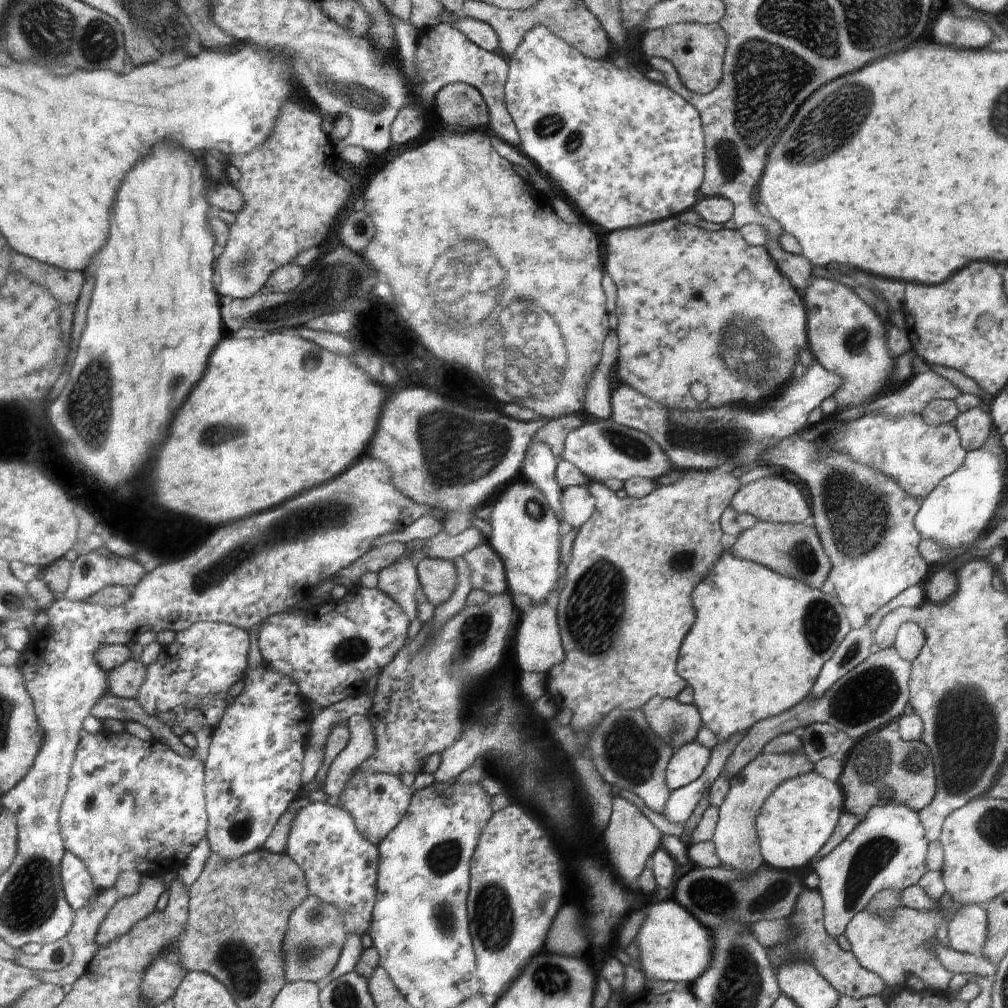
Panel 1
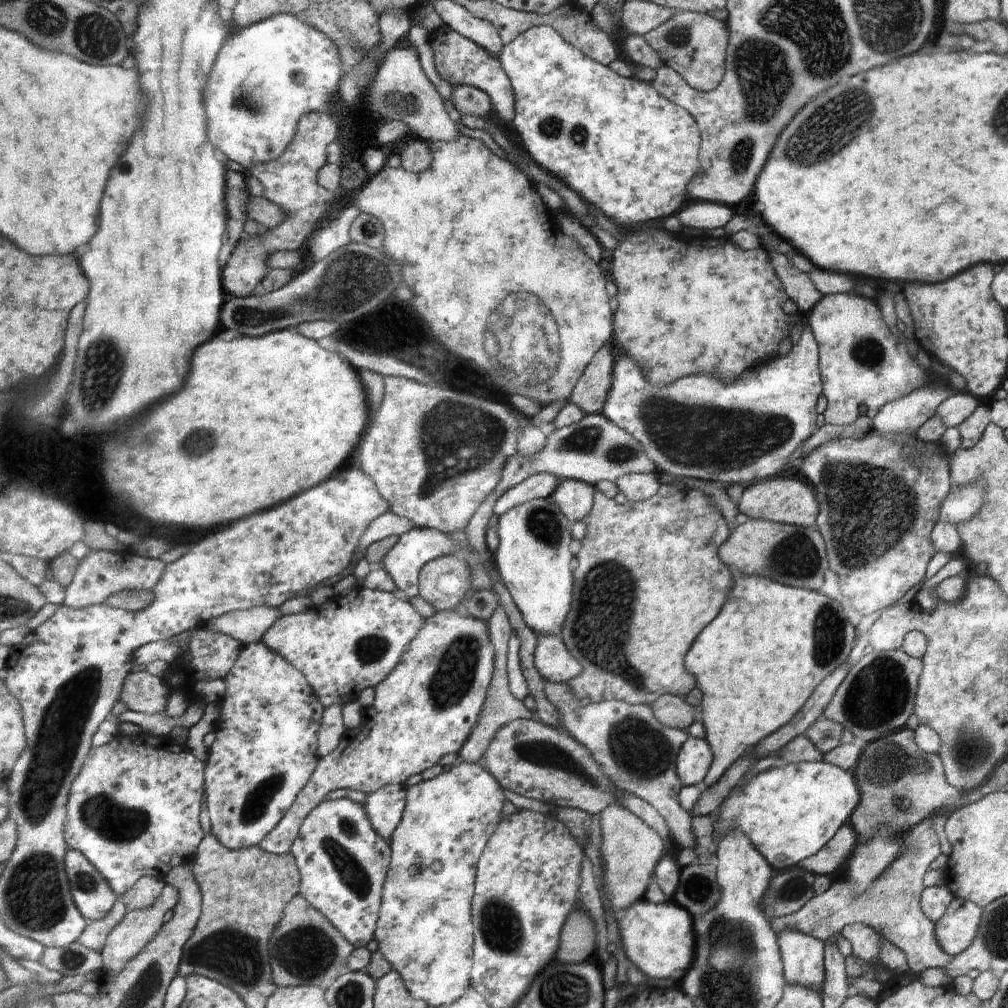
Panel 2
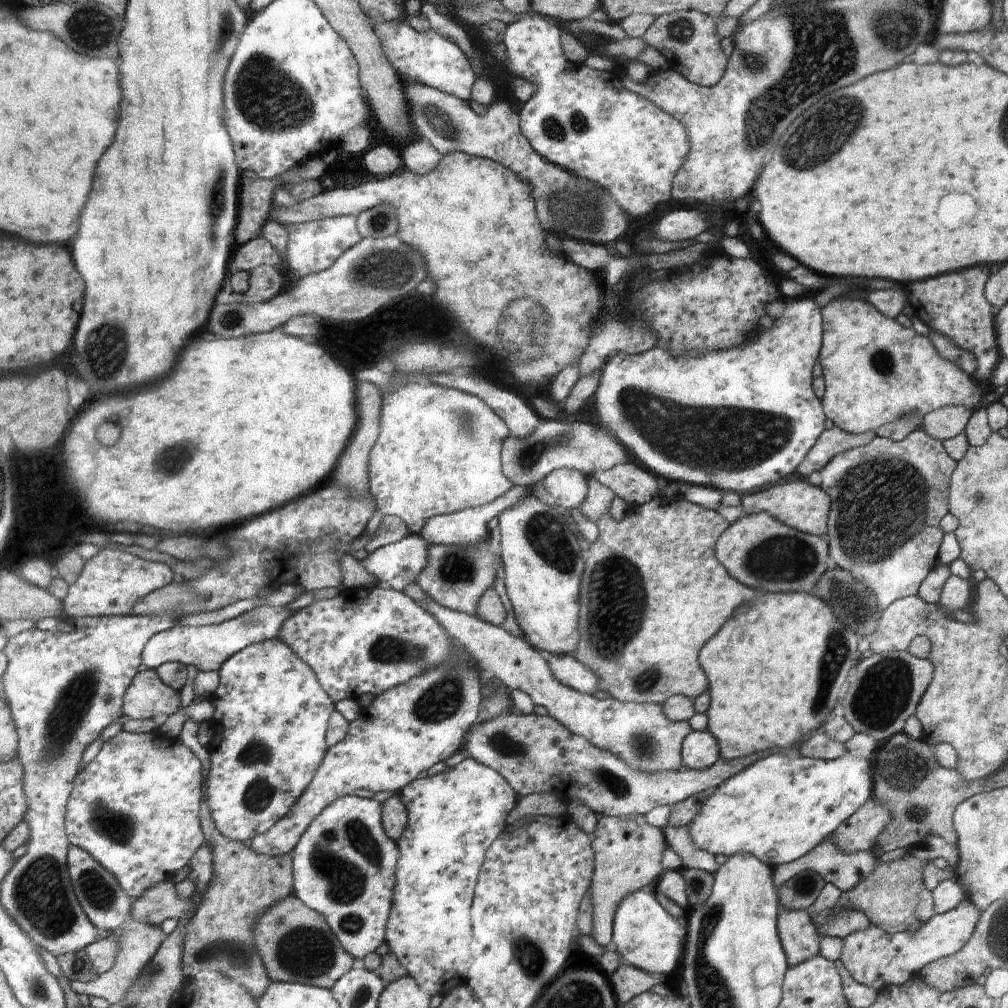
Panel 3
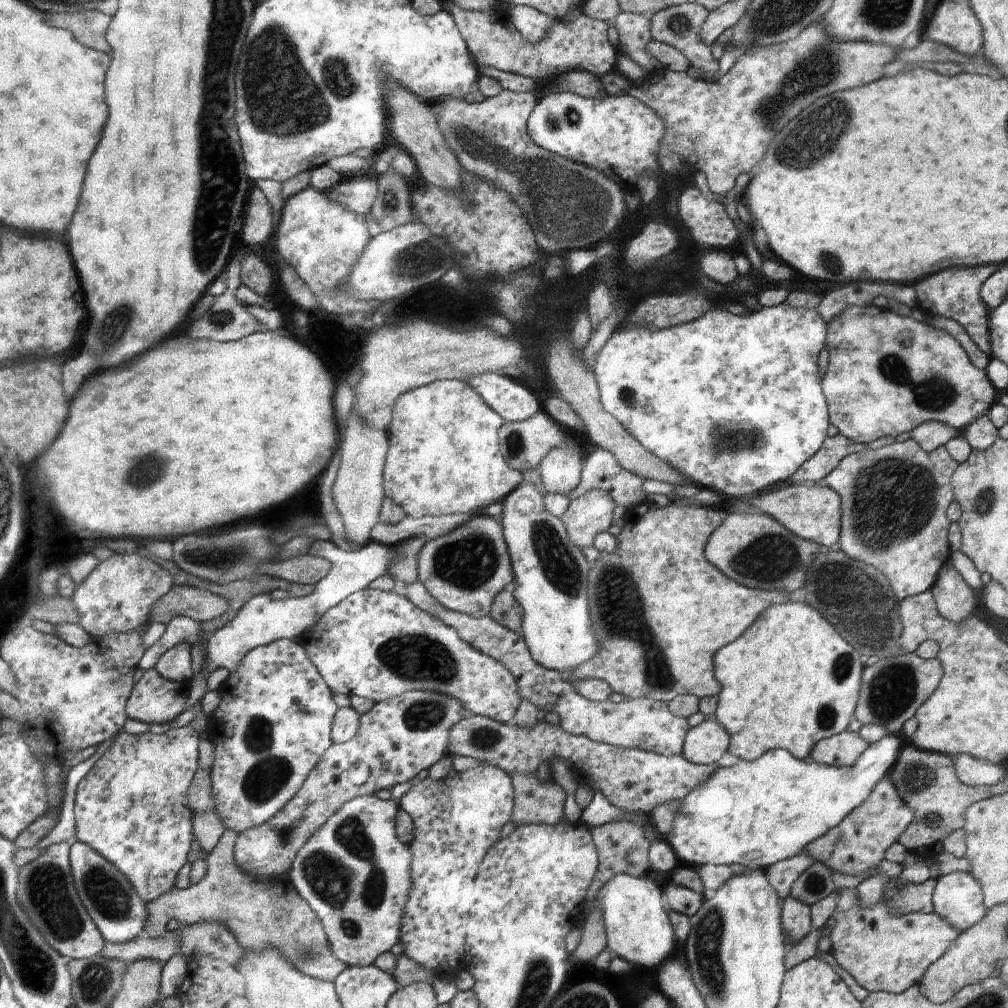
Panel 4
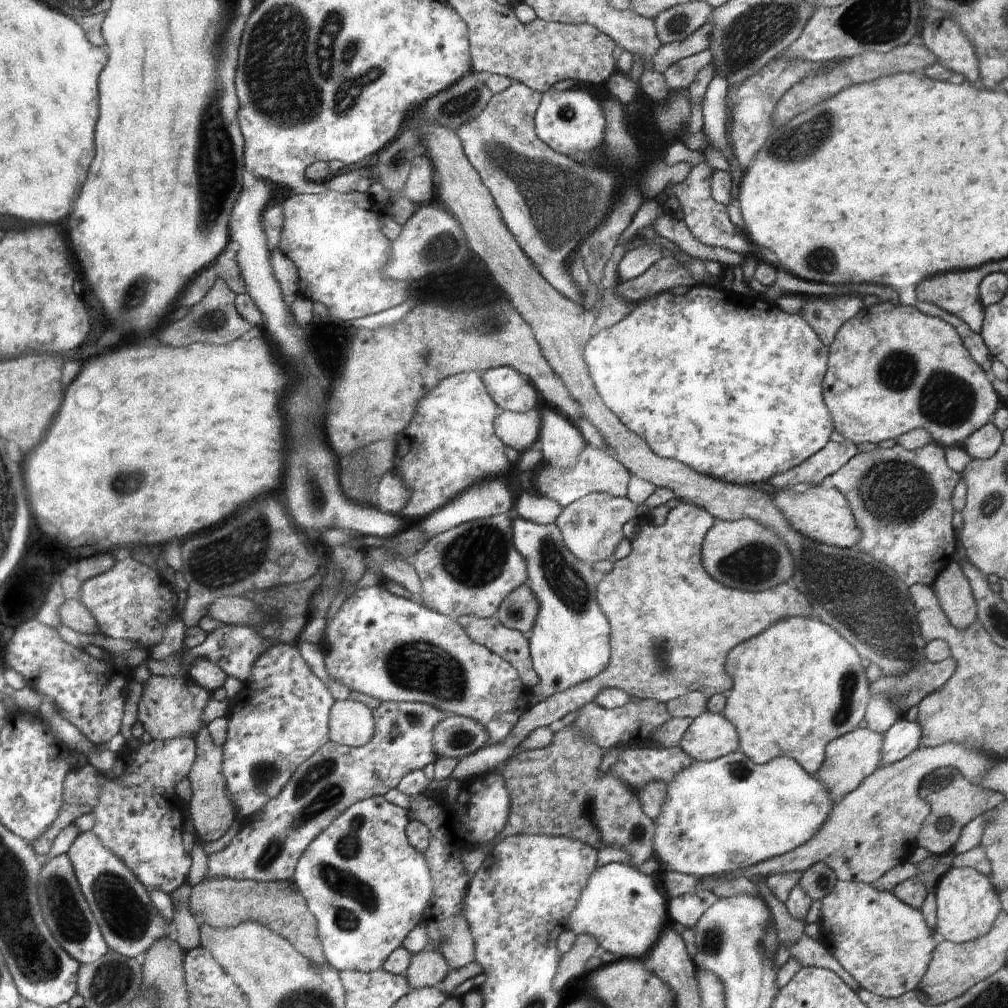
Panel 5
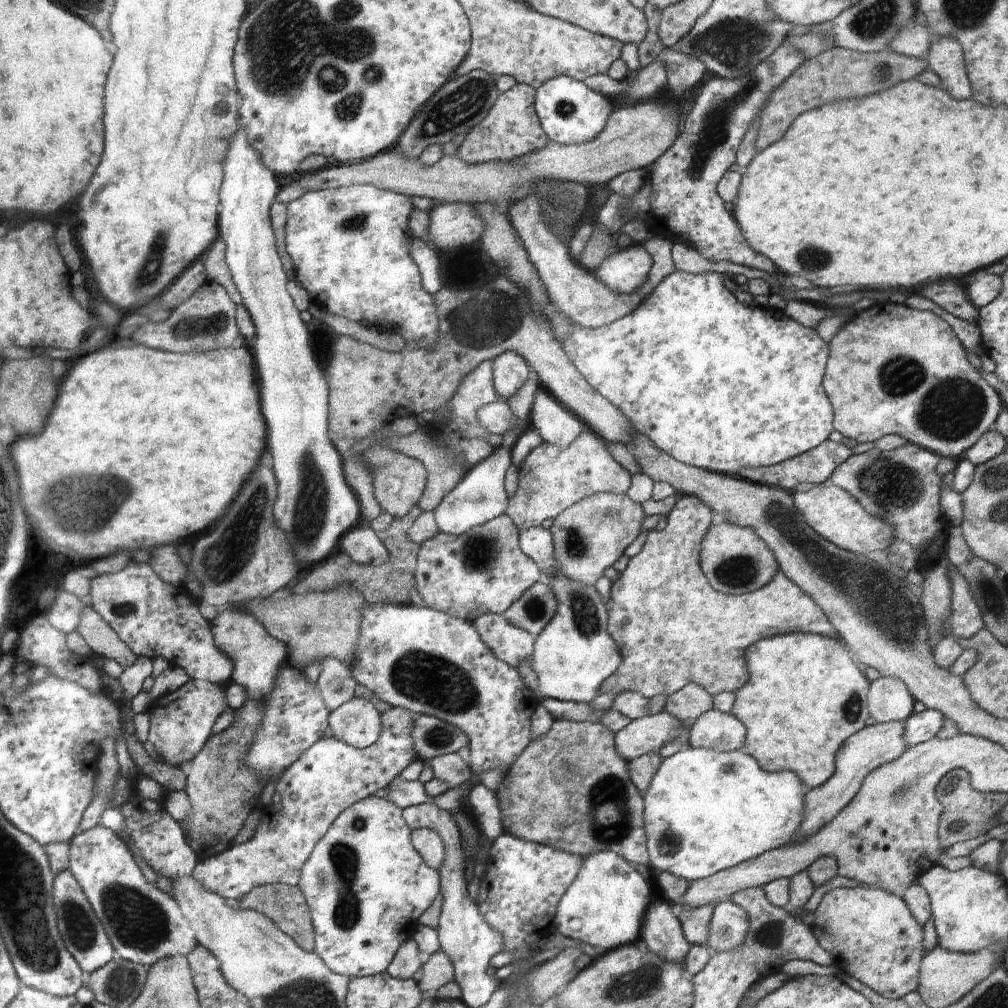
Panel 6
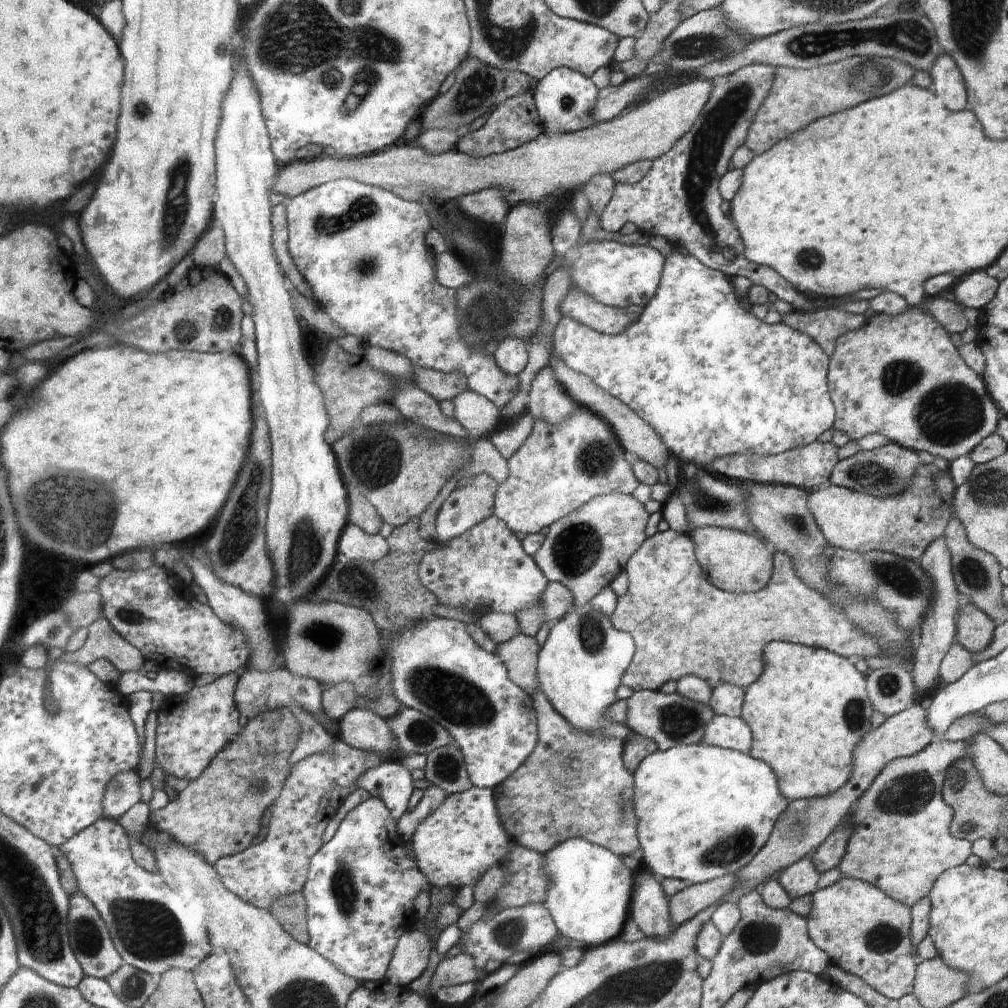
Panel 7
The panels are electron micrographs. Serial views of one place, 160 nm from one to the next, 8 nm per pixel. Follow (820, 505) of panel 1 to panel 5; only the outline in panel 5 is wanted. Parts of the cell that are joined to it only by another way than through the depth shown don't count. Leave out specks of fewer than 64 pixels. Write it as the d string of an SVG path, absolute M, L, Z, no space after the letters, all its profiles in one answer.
M931 442L926 444L926 446L922 446L922 448L916 448L916 450L906 450L906 448L898 446L898 444L890 443L880 445L871 452L864 452L863 454L858 453L857 456L854 456L854 458L845 465L845 467L834 472L834 475L830 476L827 487L840 489L852 506L853 516L856 518L857 524L862 530L861 542L857 544L857 548L860 548L860 550L866 552L866 554L870 554L870 556L876 558L876 560L881 561L882 564L894 568L894 572L902 578L902 581L905 581L909 587L912 587L914 584L932 586L937 581L937 577L945 571L945 569L949 567L950 562L954 560L956 538L954 538L954 532L952 532L952 516L954 516L954 512L952 512L950 498L953 498L952 490L957 489L957 485L960 481L961 476L954 472L954 470L948 468L948 464L946 464L945 460L945 450L940 445Z

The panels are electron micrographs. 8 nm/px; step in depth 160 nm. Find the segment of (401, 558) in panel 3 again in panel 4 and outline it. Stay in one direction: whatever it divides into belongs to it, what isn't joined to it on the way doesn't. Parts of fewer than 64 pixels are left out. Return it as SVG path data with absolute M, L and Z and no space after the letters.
M316 539L316 542L314 540L314 544L312 542L312 546L310 546L310 554L314 554L314 557L326 556L333 567L324 579L315 584L314 592L311 595L279 600L270 597L270 591L257 594L236 613L230 622L212 632L205 632L202 625L190 617L176 617L167 625L163 636L146 649L144 658L140 660L140 670L146 672L156 668L164 654L174 647L186 643L191 648L195 644L205 644L206 653L203 666L208 675L216 669L226 669L228 672L232 672L238 668L241 658L253 648L270 644L278 639L300 638L303 632L326 612L326 609L332 608L353 592L365 589L378 576L386 574L392 576L391 565L401 560L397 550L398 546L389 547L376 542L366 542L364 546L355 551L345 551L336 547L330 539L326 542Z

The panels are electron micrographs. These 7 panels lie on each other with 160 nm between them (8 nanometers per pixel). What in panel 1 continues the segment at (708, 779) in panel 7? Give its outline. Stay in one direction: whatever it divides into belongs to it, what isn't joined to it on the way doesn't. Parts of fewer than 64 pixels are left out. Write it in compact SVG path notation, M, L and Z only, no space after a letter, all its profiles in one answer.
M816 773L800 775L782 783L768 798L758 815L762 856L770 867L792 871L804 868L817 859L821 848L829 842L845 812L841 785Z

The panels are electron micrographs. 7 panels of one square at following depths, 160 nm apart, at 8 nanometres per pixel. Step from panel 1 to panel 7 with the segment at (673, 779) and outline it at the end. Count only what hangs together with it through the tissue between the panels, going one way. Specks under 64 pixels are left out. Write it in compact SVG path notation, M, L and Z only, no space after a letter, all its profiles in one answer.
M714 714L701 743L748 753L753 746L753 731L741 717Z

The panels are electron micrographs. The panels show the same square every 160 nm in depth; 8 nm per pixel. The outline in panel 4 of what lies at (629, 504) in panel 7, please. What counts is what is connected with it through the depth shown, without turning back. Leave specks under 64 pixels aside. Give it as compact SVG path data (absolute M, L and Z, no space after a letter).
M599 488L570 500L562 514L569 539L578 547L594 546L594 537L612 526L616 506L608 492Z

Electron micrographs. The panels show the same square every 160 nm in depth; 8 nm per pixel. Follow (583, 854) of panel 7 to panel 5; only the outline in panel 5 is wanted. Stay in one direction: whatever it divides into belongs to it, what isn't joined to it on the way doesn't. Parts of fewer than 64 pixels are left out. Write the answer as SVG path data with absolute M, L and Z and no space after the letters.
M611 863L594 868L567 926L576 935L586 934L594 938L600 942L603 951L614 952L619 958L643 959L660 936L664 920L664 898L656 890L652 878L634 870L630 864Z

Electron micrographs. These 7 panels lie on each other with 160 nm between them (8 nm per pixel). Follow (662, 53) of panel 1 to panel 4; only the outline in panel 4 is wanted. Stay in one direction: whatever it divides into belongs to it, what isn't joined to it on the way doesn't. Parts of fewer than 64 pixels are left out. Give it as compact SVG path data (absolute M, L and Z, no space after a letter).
M696 3L666 7L651 17L651 36L652 40L660 41L679 50L689 60L690 66L700 70L700 80L714 81L719 78L719 60L712 55L711 45L707 45L700 37L702 27L708 16L709 11Z

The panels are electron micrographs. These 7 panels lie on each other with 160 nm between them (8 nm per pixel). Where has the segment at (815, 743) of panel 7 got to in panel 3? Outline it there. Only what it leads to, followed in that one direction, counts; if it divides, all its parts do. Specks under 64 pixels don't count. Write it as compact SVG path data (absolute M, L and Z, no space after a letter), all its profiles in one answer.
M758 591L758 596L753 602L748 602L738 608L738 616L732 616L726 624L726 628L721 628L722 632L718 632L718 636L714 640L710 640L710 644L706 644L706 648L702 650L702 668L708 676L710 688L708 694L711 696L711 703L707 714L707 730L710 731L718 740L720 746L720 758L724 760L741 759L742 757L762 752L774 746L778 748L786 748L792 752L792 746L798 742L803 736L814 734L820 727L820 724L826 724L828 718L839 711L838 705L835 705L840 686L846 682L850 668L858 662L858 650L856 650L856 638L854 634L848 630L848 626L844 626L838 616L832 612L829 604L818 596L809 593L787 592L787 593L762 593Z

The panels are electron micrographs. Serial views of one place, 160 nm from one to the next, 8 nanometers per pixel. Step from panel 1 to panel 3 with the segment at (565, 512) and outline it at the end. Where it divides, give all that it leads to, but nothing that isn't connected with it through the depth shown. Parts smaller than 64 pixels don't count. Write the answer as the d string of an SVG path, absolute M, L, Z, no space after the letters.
M560 469L542 481L556 505L566 510L578 509L588 492L587 479L580 471Z

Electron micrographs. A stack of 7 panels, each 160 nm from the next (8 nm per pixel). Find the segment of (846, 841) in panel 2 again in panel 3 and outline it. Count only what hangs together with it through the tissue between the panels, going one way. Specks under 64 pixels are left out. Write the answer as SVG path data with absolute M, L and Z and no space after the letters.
M828 838L817 847L814 847L812 851L801 856L800 859L775 867L773 880L777 883L777 887L780 888L795 874L802 871L814 871L820 873L826 883L830 882L830 884L836 885L836 888L839 888L843 893L854 889L862 878L867 877L875 869L877 862L878 860L874 858L871 851L844 852L834 844L833 840Z

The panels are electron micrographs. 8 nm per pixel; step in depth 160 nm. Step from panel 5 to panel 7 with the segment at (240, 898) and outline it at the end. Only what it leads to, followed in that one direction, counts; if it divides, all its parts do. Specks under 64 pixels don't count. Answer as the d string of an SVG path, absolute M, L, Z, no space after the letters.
M301 891L278 899L268 911L277 917L294 940L308 944L310 940L308 906L305 904L305 895Z

